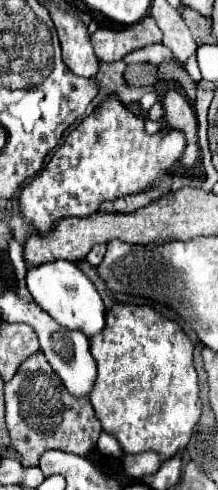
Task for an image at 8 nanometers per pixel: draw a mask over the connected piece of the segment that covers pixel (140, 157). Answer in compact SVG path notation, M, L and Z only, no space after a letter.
M115 97L101 103L101 107L83 119L75 131L69 133L65 143L55 151L53 159L45 165L45 169L31 179L21 193L21 213L33 225L37 233L49 233L53 223L63 217L85 217L97 213L103 201L113 201L117 197L125 197L131 193L139 193L155 183L155 179L169 171L181 157L185 149L185 135L169 129L161 129L155 135L145 133L145 121L135 117L125 105L121 105Z

